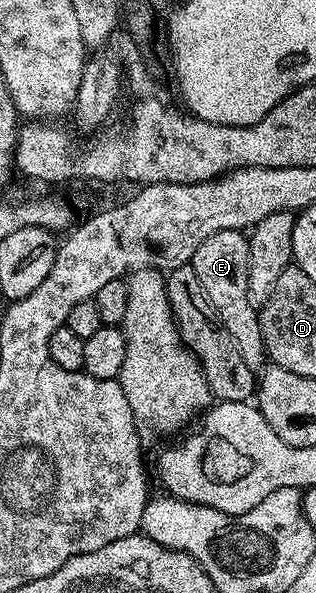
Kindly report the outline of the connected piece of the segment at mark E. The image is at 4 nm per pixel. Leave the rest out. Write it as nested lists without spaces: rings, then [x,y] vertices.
[[[239,229],[218,231],[210,235],[210,239],[206,239],[198,251],[194,251],[190,264],[216,313],[216,320],[228,332],[234,347],[238,347],[238,355],[242,355],[246,367],[253,371],[259,370],[265,364],[266,354],[260,330],[260,315],[257,306],[248,298],[247,236]]]

